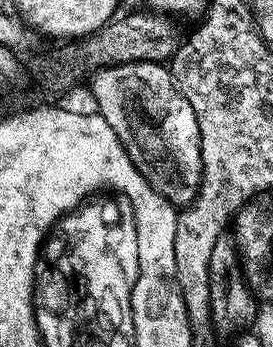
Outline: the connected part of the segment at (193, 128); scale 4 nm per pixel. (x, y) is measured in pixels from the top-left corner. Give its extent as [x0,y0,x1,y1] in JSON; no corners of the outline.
[92,62,201,208]

